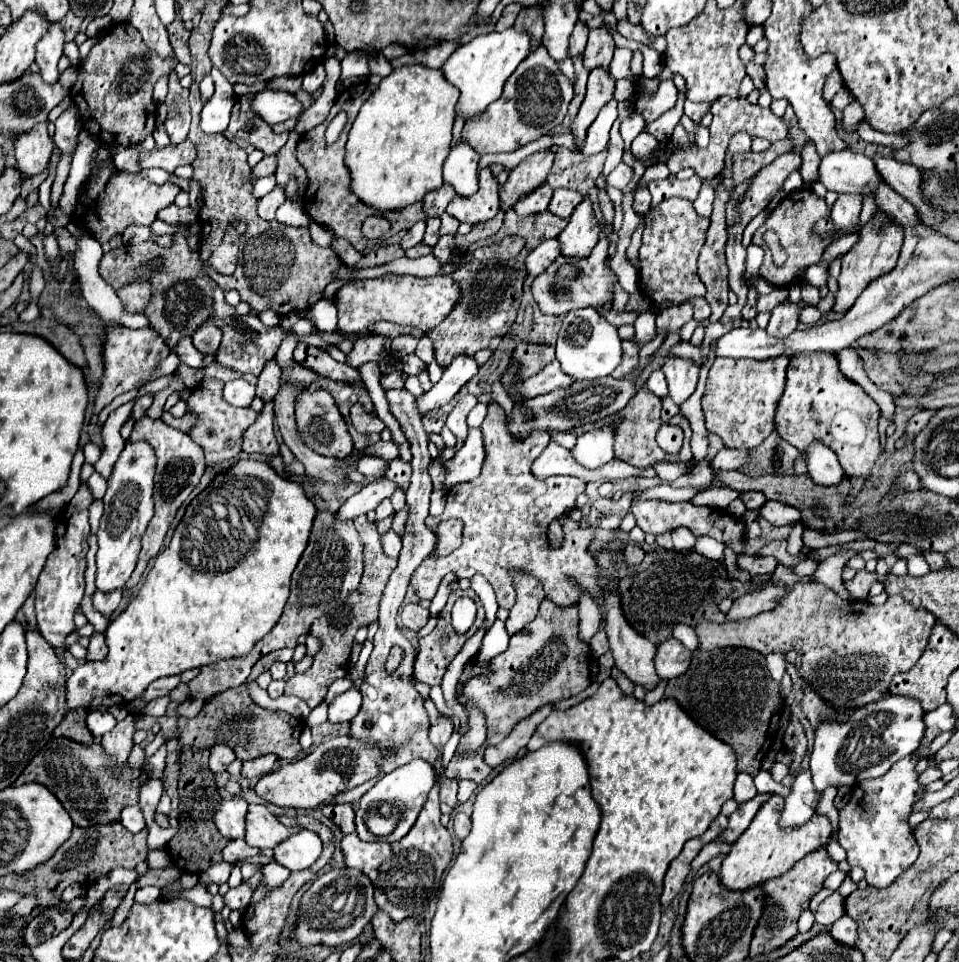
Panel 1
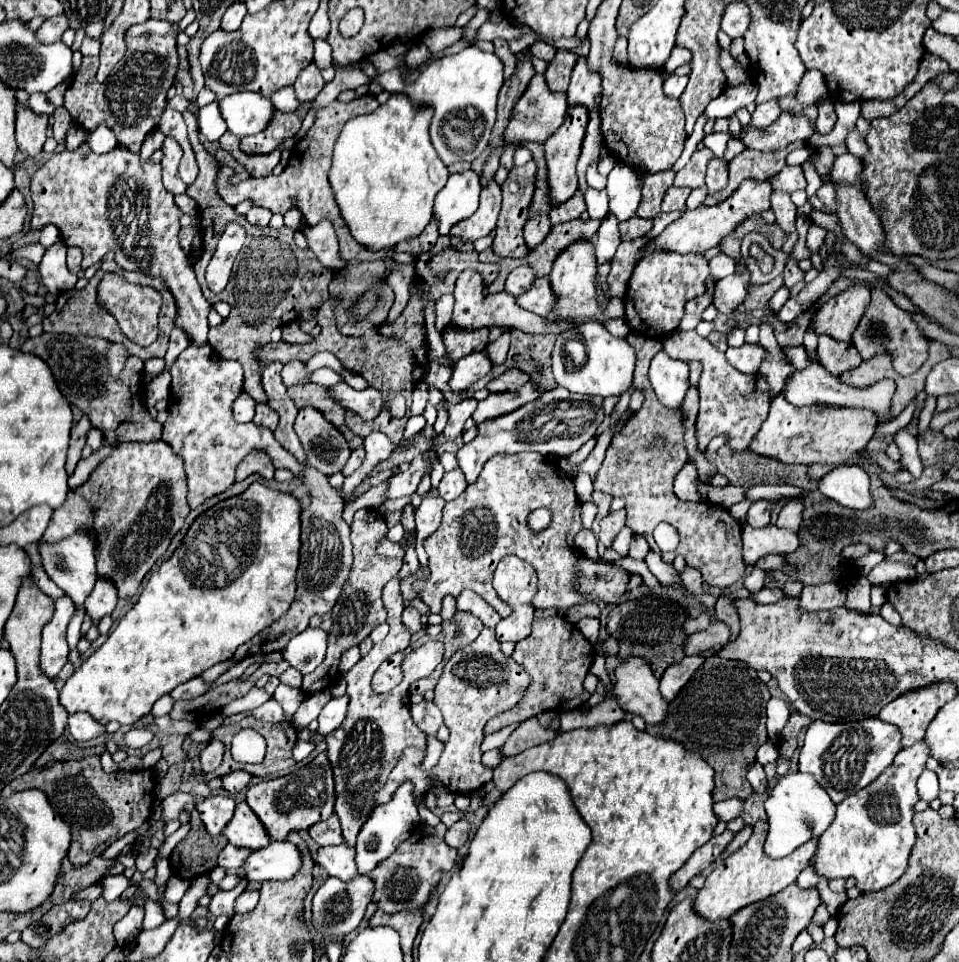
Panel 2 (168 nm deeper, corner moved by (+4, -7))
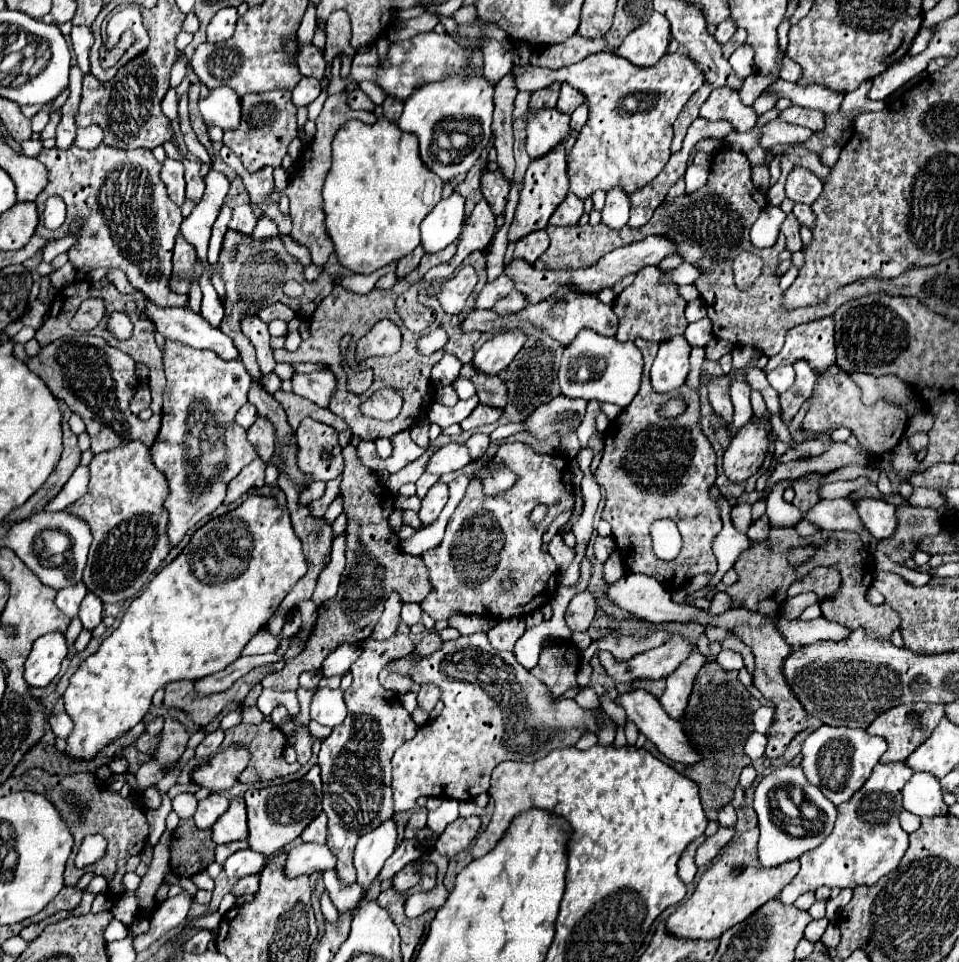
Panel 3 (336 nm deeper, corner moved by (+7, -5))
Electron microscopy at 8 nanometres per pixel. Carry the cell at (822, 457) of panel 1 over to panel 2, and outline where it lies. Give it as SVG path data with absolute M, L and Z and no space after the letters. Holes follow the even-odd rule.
M838 467L820 481L820 491L850 509L870 509L874 499L870 493L870 477L860 467Z

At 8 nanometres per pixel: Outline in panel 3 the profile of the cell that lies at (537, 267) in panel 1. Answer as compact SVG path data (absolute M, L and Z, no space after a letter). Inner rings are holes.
M499 275L493 283L487 283L477 297L477 309L493 309L493 305L507 297L515 289L515 281L507 275Z

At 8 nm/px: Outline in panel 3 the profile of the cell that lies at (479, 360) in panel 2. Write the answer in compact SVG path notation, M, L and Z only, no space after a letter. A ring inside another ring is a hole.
M521 331L497 333L493 339L483 343L475 351L471 365L477 373L497 375L501 369L505 369L511 363L511 359L521 349L521 343L525 343L525 335Z

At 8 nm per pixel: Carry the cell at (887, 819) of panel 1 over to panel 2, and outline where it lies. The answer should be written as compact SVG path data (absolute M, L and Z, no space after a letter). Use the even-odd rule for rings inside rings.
M918 741L900 751L894 763L882 771L876 783L860 789L838 805L838 813L828 831L818 839L818 849L812 859L816 875L824 879L856 879L856 887L866 891L880 891L900 879L908 865L910 849L916 833L912 827L914 805L918 803L916 779L926 767L928 747Z

